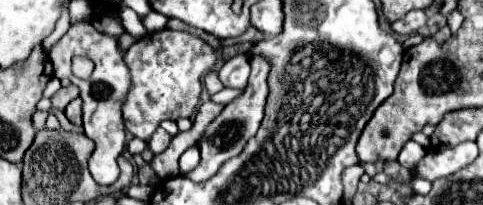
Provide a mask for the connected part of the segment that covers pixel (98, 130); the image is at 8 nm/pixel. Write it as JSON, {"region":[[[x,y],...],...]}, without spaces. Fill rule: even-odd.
{"region":[[[88,21],[70,25],[70,29],[56,41],[48,53],[54,75],[56,77],[68,77],[78,89],[82,97],[82,113],[84,113],[84,131],[86,135],[96,143],[96,151],[90,157],[90,173],[100,185],[112,185],[118,179],[118,155],[122,153],[126,145],[126,129],[122,121],[122,103],[124,95],[130,87],[128,67],[122,61],[122,51],[118,51],[118,39],[104,35],[96,31]],[[76,55],[90,57],[94,61],[94,71],[90,79],[78,79],[70,71],[70,61]]]}

